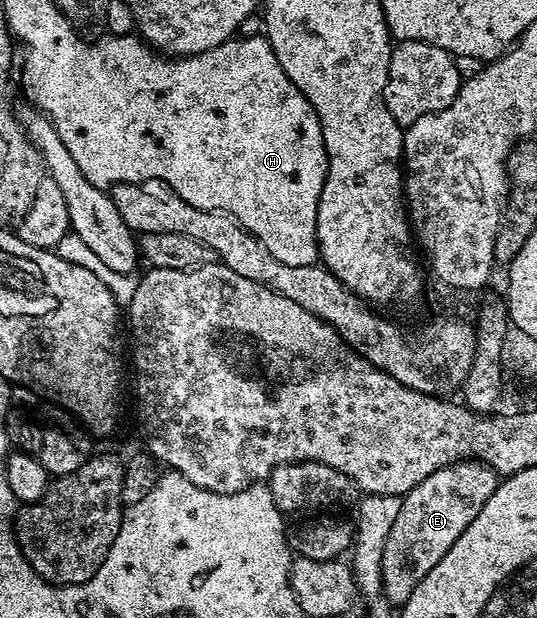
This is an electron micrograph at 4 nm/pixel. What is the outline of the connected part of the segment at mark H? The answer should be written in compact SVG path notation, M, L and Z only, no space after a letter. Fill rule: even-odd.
M126 34L124 43L108 43L108 55L104 55L104 59L108 59L104 67L88 67L88 71L92 71L96 79L80 79L80 67L72 67L72 71L56 71L52 79L44 79L44 75L40 75L40 87L48 87L48 91L44 91L44 95L40 95L40 91L34 93L40 99L40 103L44 103L42 113L48 115L55 125L55 131L61 137L62 143L70 150L70 157L74 157L78 169L82 170L82 175L92 185L106 189L118 183L143 183L159 179L161 183L173 187L178 197L190 201L190 205L198 209L222 211L231 215L249 233L257 235L262 245L266 245L266 249L270 249L270 253L274 253L274 257L278 257L278 261L283 261L285 265L310 265L317 262L316 218L322 185L328 172L328 154L324 148L320 122L310 101L306 100L302 103L300 99L303 94L299 92L294 93L298 103L282 103L282 99L286 99L286 95L292 93L296 86L294 81L290 81L290 77L286 77L282 65L274 61L274 49L268 38L263 34L233 37L222 45L214 49L206 49L197 55L157 57L153 48L143 39Z

